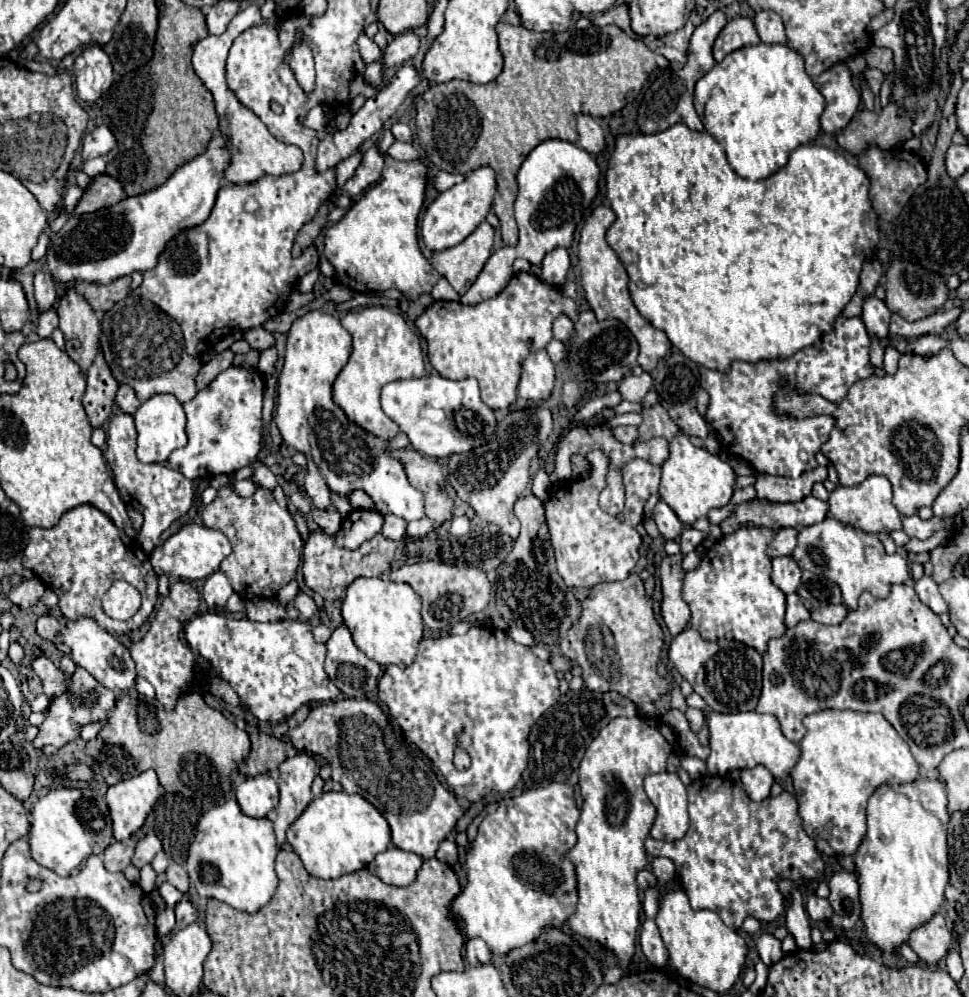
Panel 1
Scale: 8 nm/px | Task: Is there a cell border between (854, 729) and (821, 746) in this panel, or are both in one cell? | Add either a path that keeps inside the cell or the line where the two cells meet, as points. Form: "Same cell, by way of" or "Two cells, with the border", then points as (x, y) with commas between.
Same cell, by way of (838, 739)

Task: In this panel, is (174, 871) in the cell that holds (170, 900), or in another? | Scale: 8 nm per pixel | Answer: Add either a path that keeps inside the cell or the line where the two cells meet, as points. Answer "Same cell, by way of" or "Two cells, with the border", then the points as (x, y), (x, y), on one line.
Two cells, with the border (164, 879), (167, 882), (169, 882), (171, 886), (177, 888), (179, 892), (182, 892), (186, 897)

